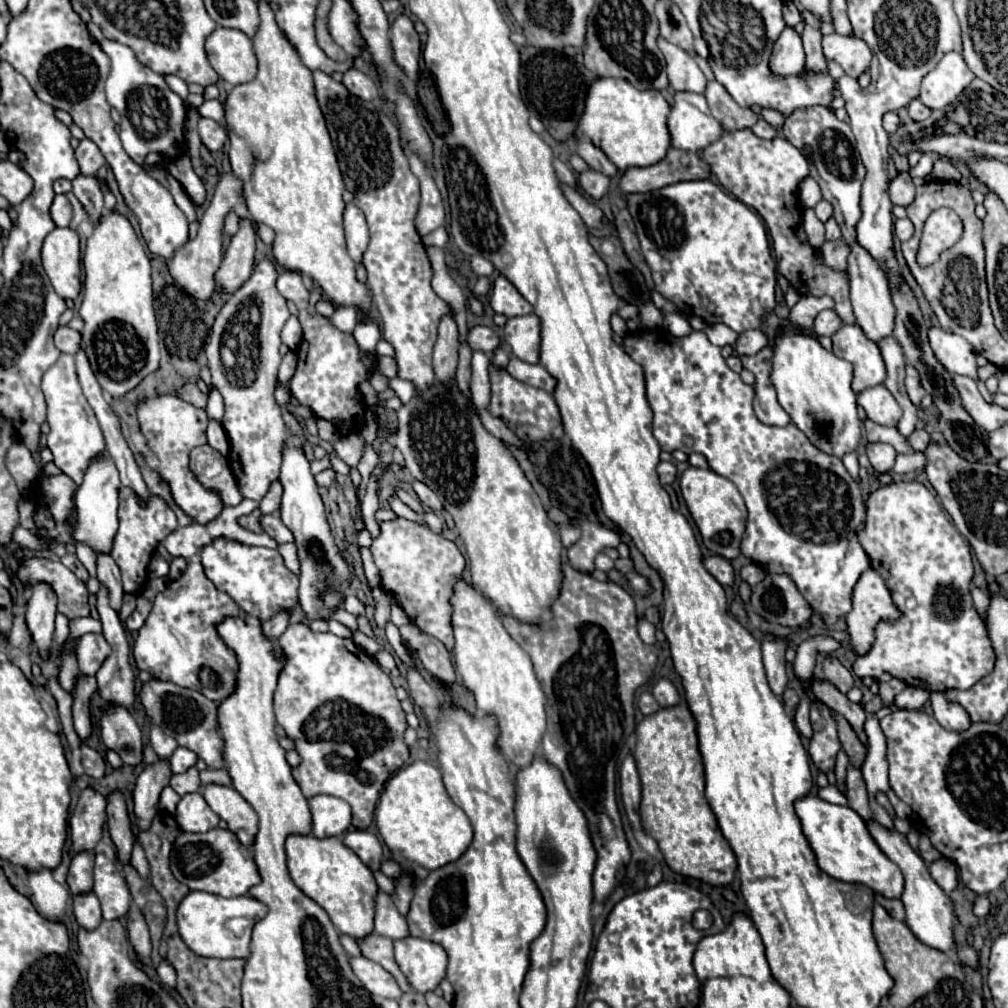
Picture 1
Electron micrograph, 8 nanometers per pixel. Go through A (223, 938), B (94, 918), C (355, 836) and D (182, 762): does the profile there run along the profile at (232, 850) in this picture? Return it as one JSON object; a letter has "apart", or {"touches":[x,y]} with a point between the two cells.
{"A":{"touches":[218,895]},"B":"apart","C":"apart","D":"apart"}

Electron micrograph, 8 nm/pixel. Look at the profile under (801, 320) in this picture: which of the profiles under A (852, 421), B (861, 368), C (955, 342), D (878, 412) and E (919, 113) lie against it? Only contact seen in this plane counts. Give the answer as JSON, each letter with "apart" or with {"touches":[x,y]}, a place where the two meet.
{"A":{"touches":[800,330]},"B":"apart","C":"apart","D":"apart","E":"apart"}

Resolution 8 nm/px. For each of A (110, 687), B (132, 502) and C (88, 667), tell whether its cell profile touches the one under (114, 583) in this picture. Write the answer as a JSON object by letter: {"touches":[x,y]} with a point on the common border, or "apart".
{"A":{"touches":[109,596]},"B":{"touches":[119,571]},"C":"apart"}

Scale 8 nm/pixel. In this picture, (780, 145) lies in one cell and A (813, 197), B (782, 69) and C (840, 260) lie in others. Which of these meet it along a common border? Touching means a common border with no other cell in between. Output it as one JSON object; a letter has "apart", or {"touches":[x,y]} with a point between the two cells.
{"A":{"touches":[797,192]},"B":"apart","C":{"touches":[826,266]}}

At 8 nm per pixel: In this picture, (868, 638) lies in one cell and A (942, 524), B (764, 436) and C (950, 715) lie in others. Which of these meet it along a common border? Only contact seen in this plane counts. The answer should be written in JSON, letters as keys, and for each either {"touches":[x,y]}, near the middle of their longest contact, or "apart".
{"A":{"touches":[884,620]},"B":{"touches":[853,592]},"C":"apart"}

